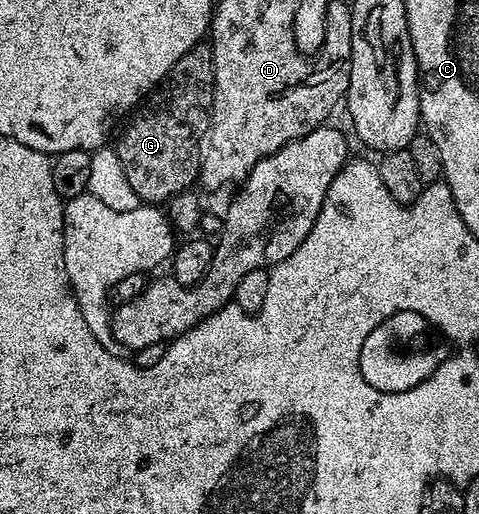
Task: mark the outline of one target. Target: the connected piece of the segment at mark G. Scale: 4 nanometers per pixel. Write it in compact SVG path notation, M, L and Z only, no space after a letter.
M209 42L197 43L163 77L161 83L142 100L140 106L129 116L130 124L122 131L116 142L124 177L136 192L136 197L146 205L162 205L174 195L191 190L198 179L200 140L210 126L210 108L214 106L214 48Z

